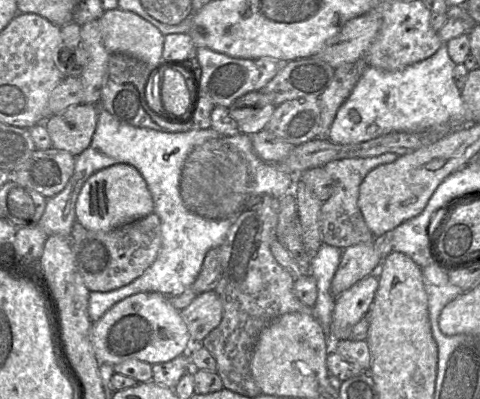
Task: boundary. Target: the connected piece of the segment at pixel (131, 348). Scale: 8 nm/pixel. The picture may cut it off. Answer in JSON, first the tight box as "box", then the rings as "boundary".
{"box":[90,292,192,365],"boundary":[[[157,292],[137,293],[117,302],[98,321],[93,322],[90,340],[101,363],[115,365],[137,359],[151,365],[165,363],[185,354],[192,346],[190,334],[180,311],[173,307],[166,296]]]}

